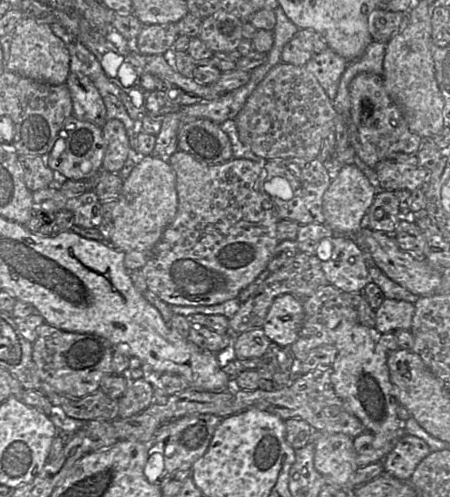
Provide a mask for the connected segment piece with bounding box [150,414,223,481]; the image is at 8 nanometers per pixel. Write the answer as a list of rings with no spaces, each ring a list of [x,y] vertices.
[[[213,414],[192,415],[178,418],[161,426],[152,440],[150,455],[162,453],[165,455],[164,468],[159,480],[177,470],[191,469],[196,460],[207,451],[217,426],[222,417]]]

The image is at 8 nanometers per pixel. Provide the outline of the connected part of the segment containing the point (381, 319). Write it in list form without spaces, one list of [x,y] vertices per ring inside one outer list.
[[[384,299],[375,310],[375,333],[410,330],[415,312],[413,303],[397,299]]]

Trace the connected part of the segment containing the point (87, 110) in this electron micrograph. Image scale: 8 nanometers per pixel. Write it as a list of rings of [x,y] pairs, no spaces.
[[[70,73],[65,85],[71,94],[72,116],[103,127],[108,121],[106,120],[106,107],[93,81],[83,73]]]

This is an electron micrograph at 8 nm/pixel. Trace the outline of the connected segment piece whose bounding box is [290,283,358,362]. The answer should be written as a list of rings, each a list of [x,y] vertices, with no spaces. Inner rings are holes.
[[[331,284],[319,288],[302,300],[304,318],[297,340],[290,346],[293,357],[303,362],[316,347],[335,344],[336,329],[342,321],[358,322],[357,312],[343,298],[343,292]]]

